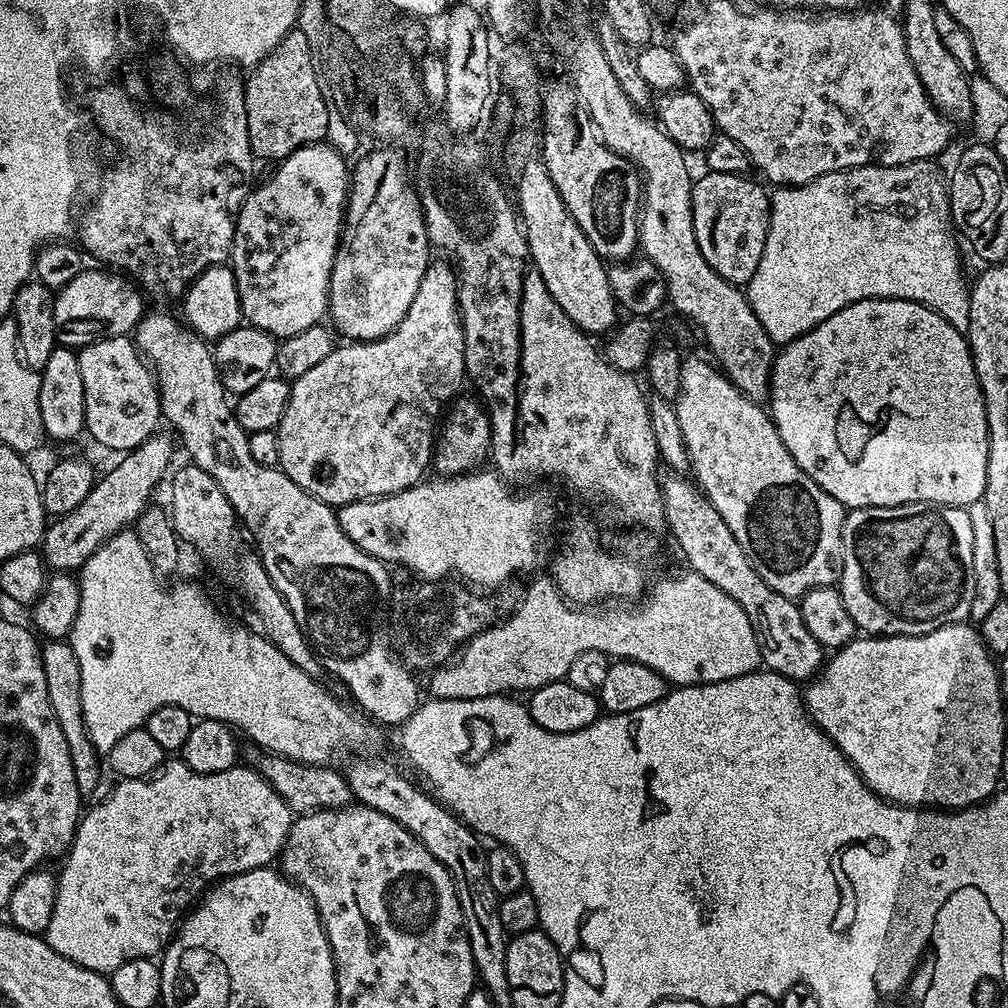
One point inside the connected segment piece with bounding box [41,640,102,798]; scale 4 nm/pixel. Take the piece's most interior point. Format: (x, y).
(63, 679)

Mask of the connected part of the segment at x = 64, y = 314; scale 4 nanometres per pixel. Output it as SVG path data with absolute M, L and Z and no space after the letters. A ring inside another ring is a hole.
M100 266L85 267L55 297L54 322L59 343L64 346L92 344L108 336L128 336L146 311L141 289L127 275Z

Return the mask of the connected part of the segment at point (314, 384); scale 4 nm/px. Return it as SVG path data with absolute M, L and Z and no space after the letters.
M433 259L429 263L426 274L420 283L418 294L414 294L414 302L410 302L410 310L406 310L406 318L390 334L386 334L377 340L365 340L363 342L344 342L333 347L332 353L318 366L306 370L297 380L291 381L292 389L290 398L286 402L286 414L282 414L280 425L274 431L278 438L278 454L281 472L286 473L291 480L298 482L302 490L306 490L314 498L333 506L358 502L359 500L375 500L377 496L393 496L407 488L413 488L415 484L425 479L424 471L430 468L434 460L434 441L438 436L438 421L441 419L440 407L451 401L457 395L460 383L465 383L464 371L464 331L460 321L460 303L458 302L458 273L451 263L444 260Z

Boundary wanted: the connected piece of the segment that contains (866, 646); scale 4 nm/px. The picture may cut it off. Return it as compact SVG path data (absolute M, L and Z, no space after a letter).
M971 623L944 624L938 630L921 636L870 636L852 640L844 648L835 649L815 677L807 681L802 692L804 707L816 725L842 750L842 754L855 766L864 785L887 800L905 808L921 810L959 810L984 803L997 791L1001 783L1002 746L1004 736L1004 709L1006 703L1000 696L1000 673L997 661L988 651L979 631Z

